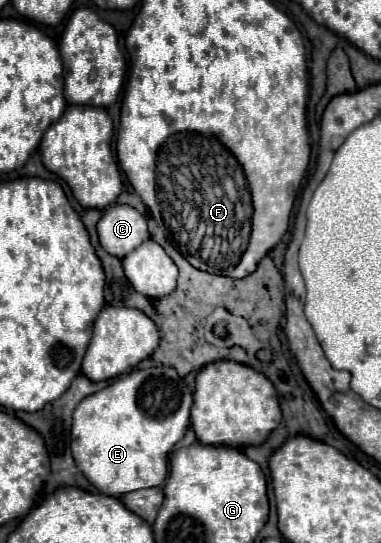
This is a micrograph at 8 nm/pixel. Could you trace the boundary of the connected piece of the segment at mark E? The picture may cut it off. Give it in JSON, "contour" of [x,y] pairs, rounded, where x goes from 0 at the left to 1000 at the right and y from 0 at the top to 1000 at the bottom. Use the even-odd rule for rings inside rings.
{"contour":[[[391,676],[354,680],[312,691],[286,713],[223,731],[192,757],[186,786],[186,834],[202,864],[276,912],[318,915],[339,904],[417,897],[438,878],[438,842],[459,816],[470,816],[496,786],[496,753],[507,746],[507,727],[496,727],[491,705],[465,691],[454,676]]]}

